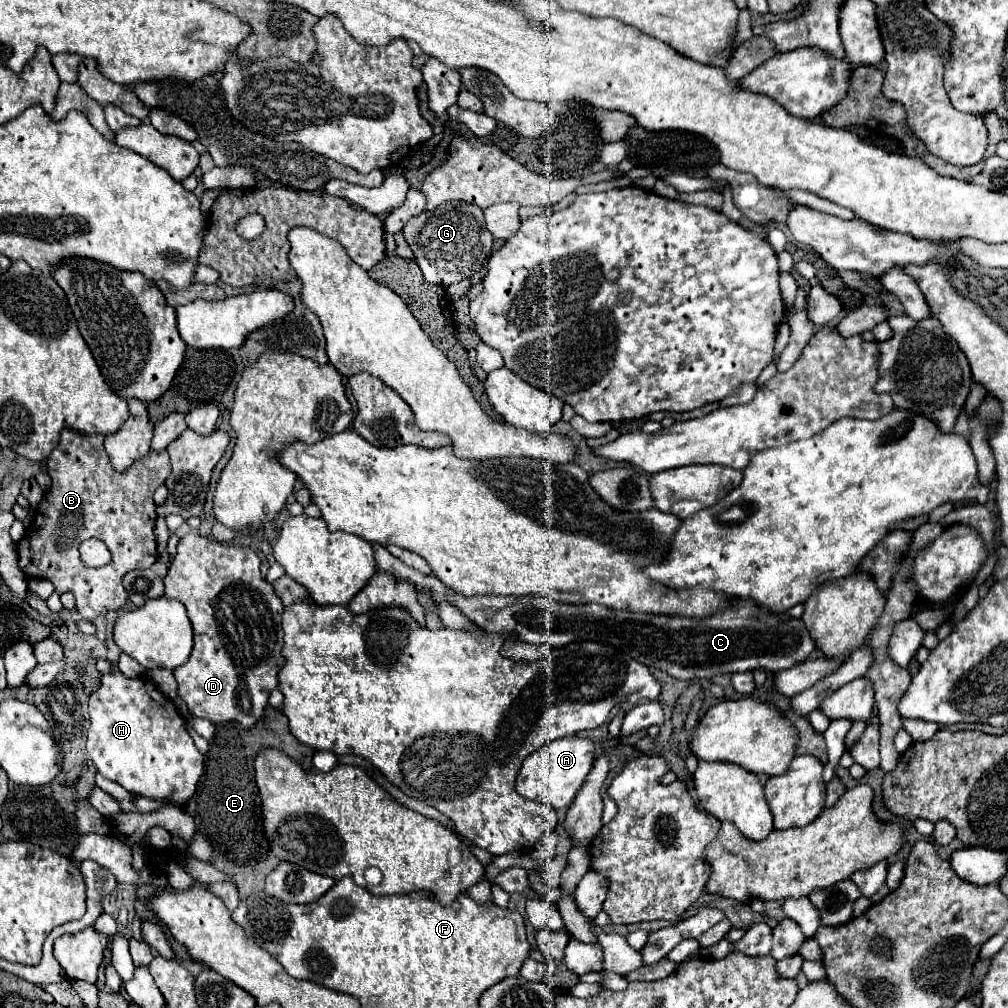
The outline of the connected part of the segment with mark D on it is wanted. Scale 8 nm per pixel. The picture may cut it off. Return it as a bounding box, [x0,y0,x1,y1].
[164,532,286,728]

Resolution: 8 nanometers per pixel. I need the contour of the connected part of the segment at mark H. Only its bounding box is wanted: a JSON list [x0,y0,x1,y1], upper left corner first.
[86,664,204,804]

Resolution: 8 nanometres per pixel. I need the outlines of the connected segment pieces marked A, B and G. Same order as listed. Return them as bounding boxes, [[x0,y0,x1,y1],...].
[[516,736,594,810],[18,428,170,620],[404,202,492,286]]

